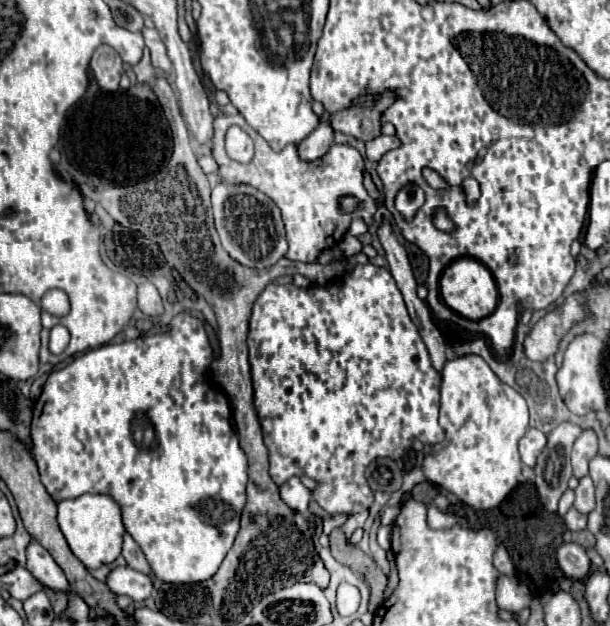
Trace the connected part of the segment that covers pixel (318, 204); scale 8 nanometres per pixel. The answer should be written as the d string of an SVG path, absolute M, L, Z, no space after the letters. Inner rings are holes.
M222 114L214 120L214 146L212 154L216 162L220 164L220 176L228 184L250 184L270 196L274 204L278 204L286 228L286 240L288 240L288 260L296 262L316 262L320 252L334 248L342 236L348 232L348 226L352 218L362 218L368 226L373 223L373 215L377 210L375 201L368 195L363 184L364 160L360 152L348 144L334 144L330 152L326 152L320 160L314 160L312 164L306 164L298 158L296 146L290 144L282 152L274 152L268 148L266 140L254 132L246 120L236 114L228 116ZM230 126L240 126L256 144L256 154L250 164L240 164L232 158L228 158L224 150L224 134ZM354 196L360 204L354 212L342 212L340 210L340 198Z

